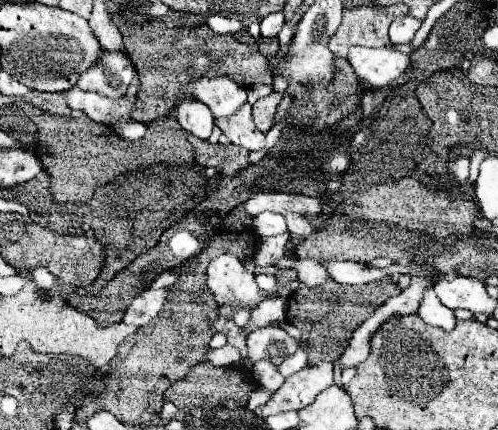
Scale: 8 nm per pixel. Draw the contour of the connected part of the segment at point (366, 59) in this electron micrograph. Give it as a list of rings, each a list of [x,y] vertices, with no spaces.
[[[351,47],[347,55],[355,75],[373,85],[373,87],[385,87],[399,75],[403,75],[411,61],[405,53],[395,51],[393,47]]]

